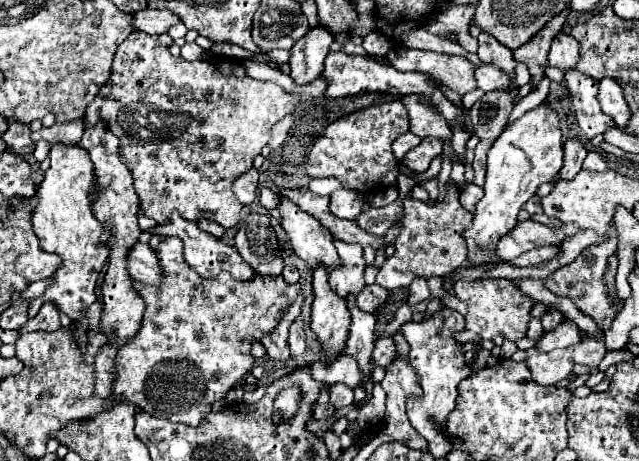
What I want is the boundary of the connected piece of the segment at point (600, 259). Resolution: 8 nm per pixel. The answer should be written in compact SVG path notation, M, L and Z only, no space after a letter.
M609 224L607 232L605 232L605 240L601 244L593 244L593 246L585 248L571 264L555 270L551 276L547 276L543 280L545 288L549 288L557 296L571 298L575 302L575 306L581 312L585 312L587 316L591 316L603 332L611 328L611 324L617 316L617 306L619 306L619 302L615 298L611 298L609 286L603 280L603 276L607 272L607 266L609 266L609 258L613 254L617 254L617 228L615 228L615 224Z

